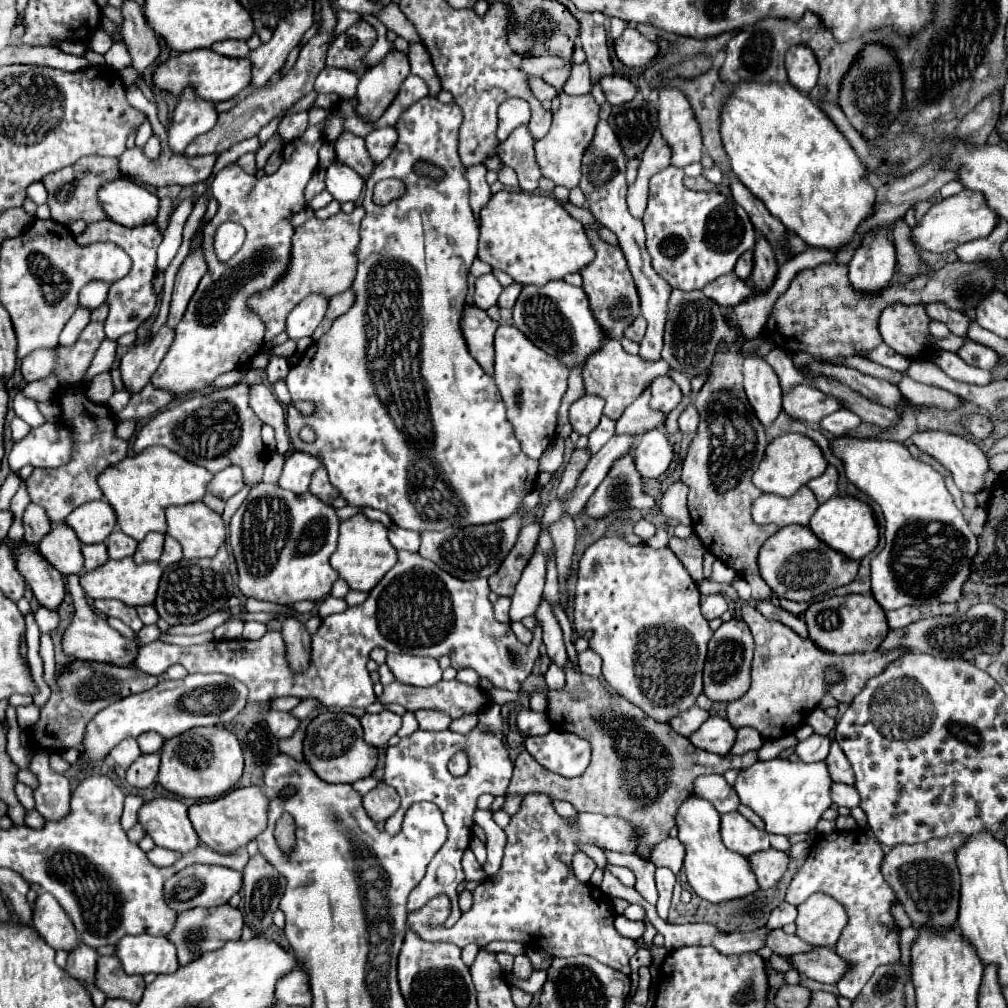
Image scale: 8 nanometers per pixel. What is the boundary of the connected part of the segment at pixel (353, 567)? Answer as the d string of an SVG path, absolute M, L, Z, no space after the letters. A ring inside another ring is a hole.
M357 513L341 523L339 545L331 555L331 565L339 571L339 577L349 583L351 589L371 591L395 563L397 563L397 551L389 543L387 527L383 523L371 521L363 513Z

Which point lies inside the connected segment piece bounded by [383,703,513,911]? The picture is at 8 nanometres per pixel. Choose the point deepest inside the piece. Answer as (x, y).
(417, 766)

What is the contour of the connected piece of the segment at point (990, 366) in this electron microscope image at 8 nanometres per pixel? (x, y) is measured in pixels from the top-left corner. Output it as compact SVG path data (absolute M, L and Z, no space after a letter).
M969 341L967 345L963 345L957 355L961 355L961 359L971 365L971 367L979 367L979 369L985 369L985 371L993 371L997 365L999 365L999 355L981 345L981 343L975 343L975 341Z

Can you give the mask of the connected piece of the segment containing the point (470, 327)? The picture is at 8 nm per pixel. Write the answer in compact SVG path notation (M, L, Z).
M465 305L461 315L461 331L469 353L487 373L493 373L493 335L497 331L497 323L475 305Z

